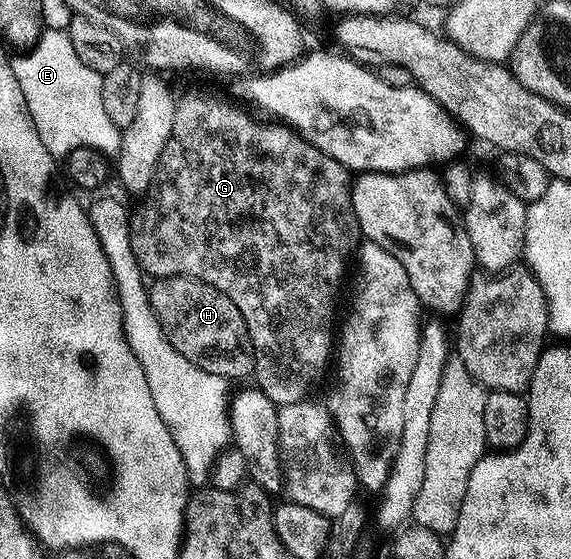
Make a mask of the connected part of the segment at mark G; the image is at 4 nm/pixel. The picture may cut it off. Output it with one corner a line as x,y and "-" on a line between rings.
190,94
182,103
179,101
174,107
172,134
164,144
154,180
145,191
141,199
142,207
139,208
134,222
132,218
129,223
128,231
132,253
143,275
154,280
168,277
192,277
218,289
232,300
240,310
240,315
247,325
247,332
250,334
255,360
253,381
258,381
255,382
257,389
262,390
264,396
268,396
268,400
274,402
275,407
280,407
303,401
309,395
306,393
313,388
314,381
325,372
326,365
329,362
331,365
332,351
336,346
336,330
335,327
333,330
330,325
334,322
334,305
338,302
338,289
342,286
342,277
346,274
346,261
350,258
349,252
342,250
342,246
357,251
360,246
360,231
350,199
351,171
336,160
332,160
332,156
328,156
320,148
307,142
288,126
270,125
274,126
253,122
244,111
237,110
226,102
221,103
216,98
209,98
206,94

